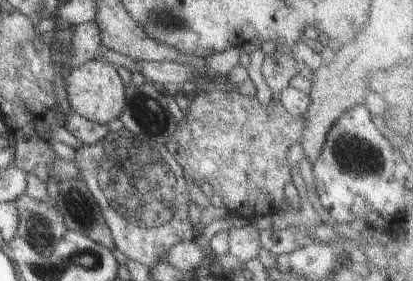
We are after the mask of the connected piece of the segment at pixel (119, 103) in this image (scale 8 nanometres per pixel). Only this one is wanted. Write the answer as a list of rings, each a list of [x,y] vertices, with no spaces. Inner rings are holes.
[[[99,57],[91,58],[85,63],[68,71],[65,89],[70,109],[73,113],[96,124],[106,124],[121,113],[125,105],[123,81],[112,64]]]

